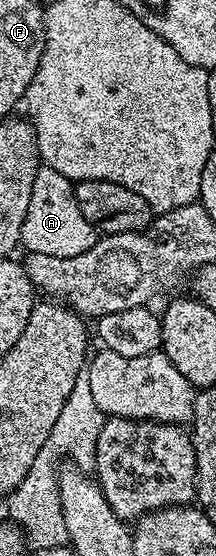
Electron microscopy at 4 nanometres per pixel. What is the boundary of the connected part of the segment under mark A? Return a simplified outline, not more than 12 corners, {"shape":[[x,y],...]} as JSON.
{"shape":[[38,166],[26,252],[77,257],[97,243],[72,180]]}

